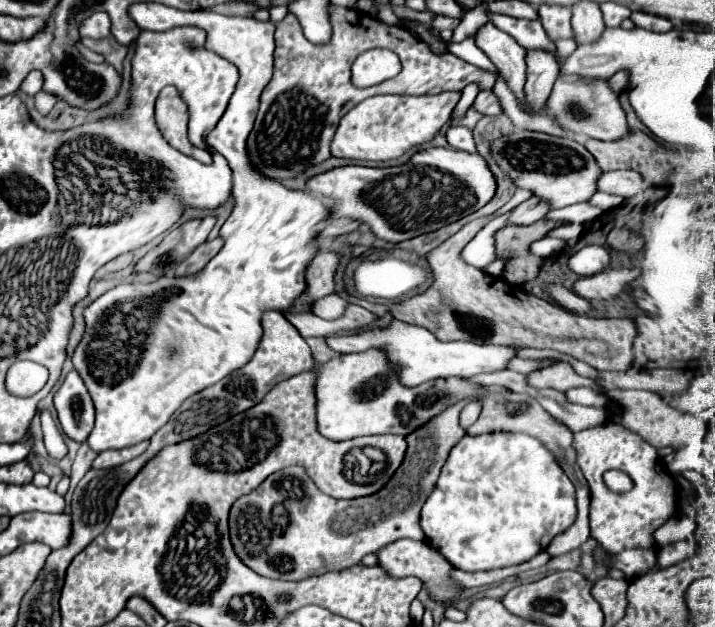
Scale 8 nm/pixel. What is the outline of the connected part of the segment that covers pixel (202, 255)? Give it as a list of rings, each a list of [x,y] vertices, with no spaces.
[[[214,238],[214,240],[210,240],[210,242],[200,244],[184,262],[180,262],[180,264],[174,268],[174,270],[176,270],[176,276],[200,272],[200,270],[218,254],[218,250],[222,248],[222,244],[224,244],[222,238]]]

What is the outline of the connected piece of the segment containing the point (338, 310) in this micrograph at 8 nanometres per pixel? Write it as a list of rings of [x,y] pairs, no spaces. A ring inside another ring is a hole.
[[[330,294],[330,296],[326,296],[326,298],[316,300],[314,306],[312,306],[312,312],[314,312],[316,316],[324,318],[324,320],[334,320],[334,318],[340,318],[340,316],[344,314],[346,306],[348,306],[348,302],[346,302],[342,296]]]

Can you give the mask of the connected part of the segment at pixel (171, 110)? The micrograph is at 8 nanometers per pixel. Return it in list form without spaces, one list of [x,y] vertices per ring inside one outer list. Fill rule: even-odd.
[[[166,86],[156,100],[156,126],[164,140],[186,156],[192,156],[204,164],[212,162],[212,154],[196,148],[188,140],[188,106],[174,86]]]

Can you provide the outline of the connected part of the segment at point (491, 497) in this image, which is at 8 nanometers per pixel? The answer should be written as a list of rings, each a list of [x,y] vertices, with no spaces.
[[[522,432],[466,434],[450,452],[442,466],[438,484],[422,506],[422,528],[426,542],[446,560],[466,572],[486,571],[528,562],[546,550],[554,536],[576,520],[574,484],[568,480],[552,452],[540,440]]]

